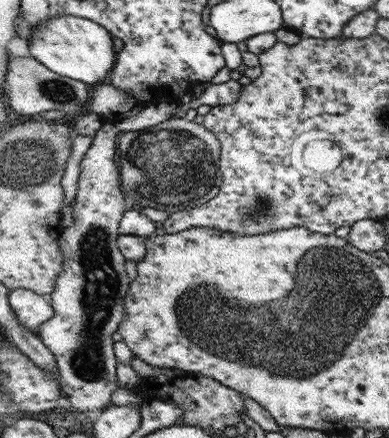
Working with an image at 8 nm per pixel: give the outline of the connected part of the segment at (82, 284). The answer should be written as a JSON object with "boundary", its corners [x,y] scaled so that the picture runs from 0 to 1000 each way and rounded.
{"boundary":[[[409,235],[370,242],[368,253],[342,267],[321,267],[311,276],[270,279],[239,311],[237,329],[211,368],[201,445],[203,461],[193,473],[193,511],[170,518],[159,534],[159,573],[167,580],[167,621],[152,628],[139,671],[131,676],[149,715],[108,744],[105,769],[116,785],[144,808],[159,845],[162,886],[177,904],[183,932],[203,941],[270,936],[285,927],[285,902],[306,886],[298,840],[301,811],[293,806],[290,763],[306,751],[324,712],[321,680],[332,667],[337,637],[326,632],[324,589],[303,562],[301,521],[314,489],[326,484],[329,457],[316,445],[311,384],[303,381],[303,315],[329,299],[368,299],[414,283],[437,269],[470,263],[460,235]]]}

